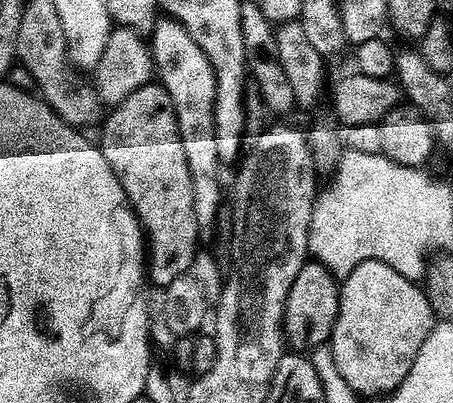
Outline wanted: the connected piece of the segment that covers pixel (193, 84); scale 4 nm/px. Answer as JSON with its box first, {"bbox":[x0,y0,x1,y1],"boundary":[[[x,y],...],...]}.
{"bbox":[150,18,222,167],"boundary":[[[160,18],[150,32],[150,49],[155,75],[160,75],[158,83],[170,94],[176,108],[186,166],[190,167],[192,160],[222,160],[222,150],[216,141],[216,72],[206,54],[202,54],[202,46],[190,38],[178,21]]]}

